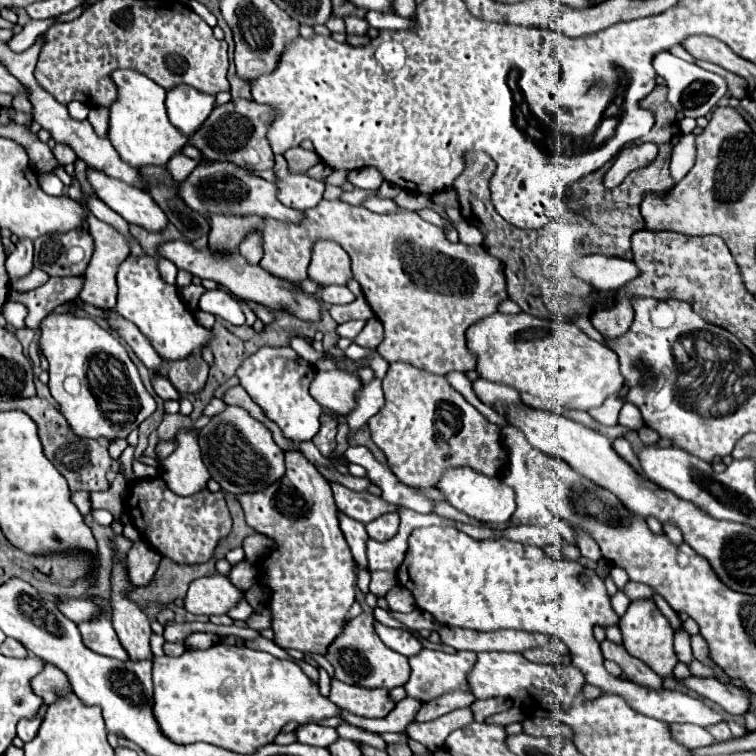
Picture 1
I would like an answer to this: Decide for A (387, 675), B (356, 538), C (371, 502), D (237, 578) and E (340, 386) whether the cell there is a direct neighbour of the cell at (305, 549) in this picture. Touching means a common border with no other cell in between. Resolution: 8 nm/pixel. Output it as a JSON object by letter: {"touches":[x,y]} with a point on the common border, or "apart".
{"A":{"touches":[336,635]},"B":{"touches":[345,539]},"C":{"touches":[333,497]},"D":{"touches":[258,573]},"E":"apart"}

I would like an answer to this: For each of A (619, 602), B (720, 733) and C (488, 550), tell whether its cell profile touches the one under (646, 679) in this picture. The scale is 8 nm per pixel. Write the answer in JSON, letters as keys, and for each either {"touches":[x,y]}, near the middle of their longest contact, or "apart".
{"A":"apart","B":"apart","C":{"touches":[643,686]}}

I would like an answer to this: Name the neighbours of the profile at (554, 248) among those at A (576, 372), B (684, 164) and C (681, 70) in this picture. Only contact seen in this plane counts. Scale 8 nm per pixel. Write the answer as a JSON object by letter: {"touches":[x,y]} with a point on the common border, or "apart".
{"A":{"touches":[536,315]},"B":{"touches":[670,161]},"C":{"touches":[667,99]}}

